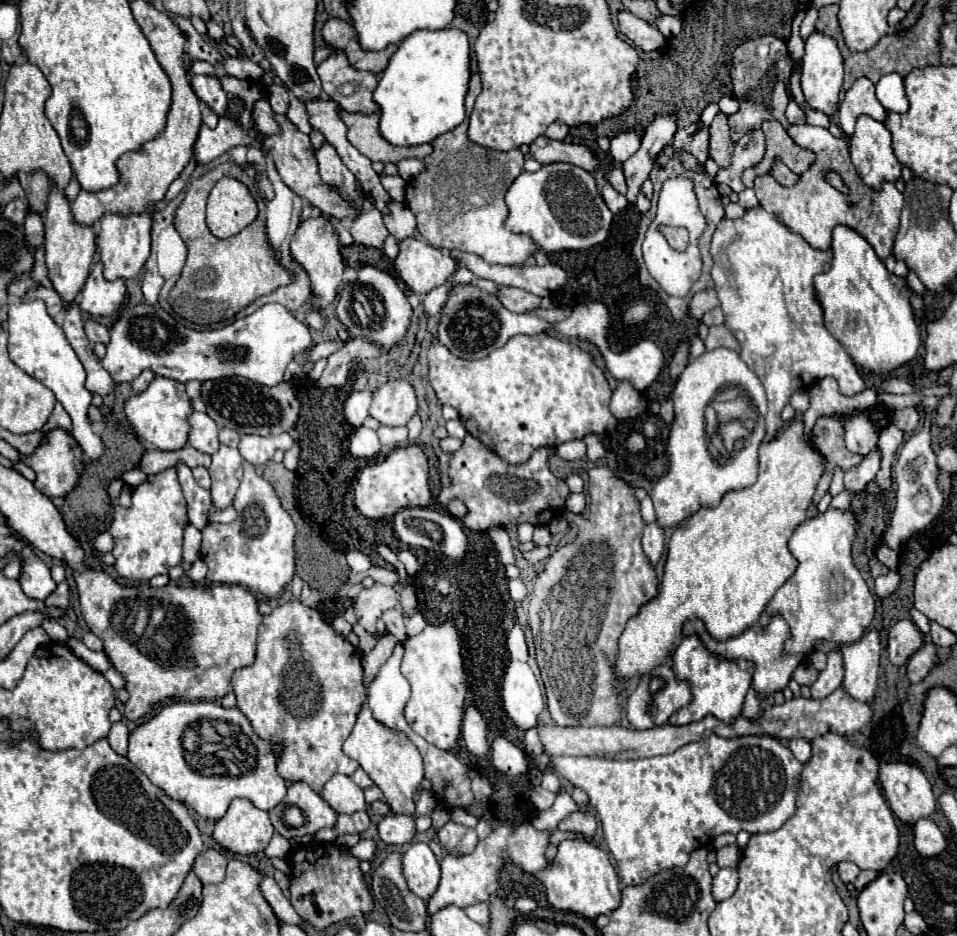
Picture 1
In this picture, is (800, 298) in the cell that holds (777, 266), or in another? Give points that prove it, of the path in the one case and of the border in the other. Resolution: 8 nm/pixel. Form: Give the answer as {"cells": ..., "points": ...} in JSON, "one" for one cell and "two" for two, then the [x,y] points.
{"cells":"one","points":[[788,274]]}

